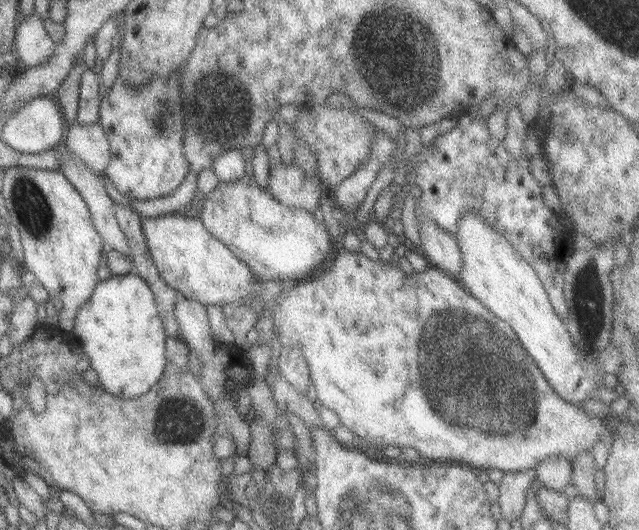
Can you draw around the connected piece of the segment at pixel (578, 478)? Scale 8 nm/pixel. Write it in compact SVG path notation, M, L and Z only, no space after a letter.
M582 451L570 460L572 472L570 483L575 486L578 495L592 504L599 500L599 494L593 482L593 474L596 467L593 465L593 457L589 451Z

